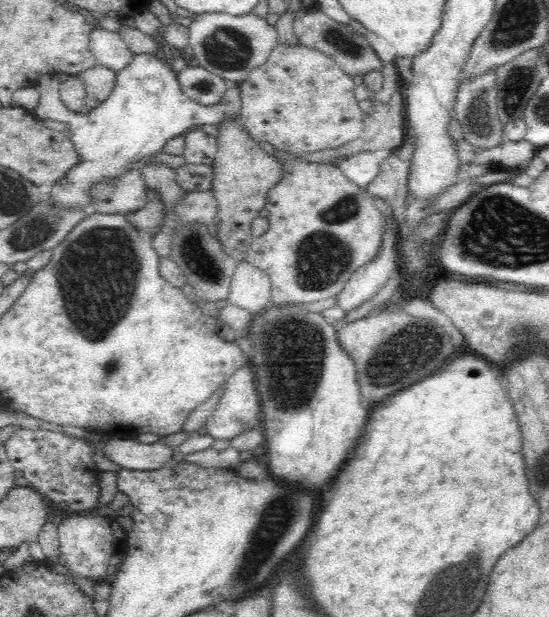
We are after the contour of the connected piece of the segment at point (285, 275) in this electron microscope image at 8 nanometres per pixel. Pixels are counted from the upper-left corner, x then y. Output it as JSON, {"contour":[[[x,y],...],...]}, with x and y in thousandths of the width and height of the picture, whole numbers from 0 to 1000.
{"contour":[[[523,246],[501,256],[508,256],[515,285],[483,321],[494,366],[461,389],[446,421],[486,444],[497,467],[490,496],[548,496],[617,480],[650,438],[690,415],[701,350],[683,337],[683,321],[639,295],[617,269],[559,263]]]}

